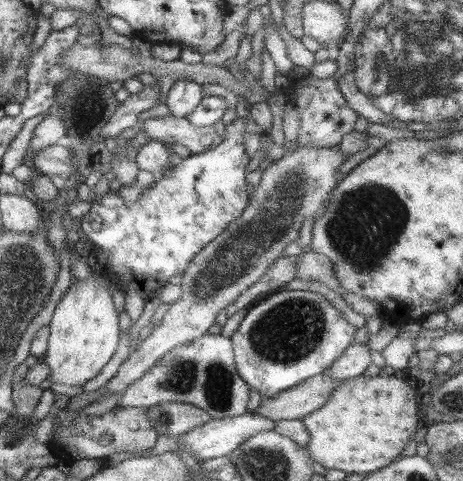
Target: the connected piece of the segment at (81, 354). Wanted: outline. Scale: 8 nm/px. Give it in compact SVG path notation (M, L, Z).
M91 273L87 279L71 284L57 302L48 325L47 347L42 361L49 368L46 379L51 385L83 385L97 376L116 352L121 333L109 285L106 277Z

